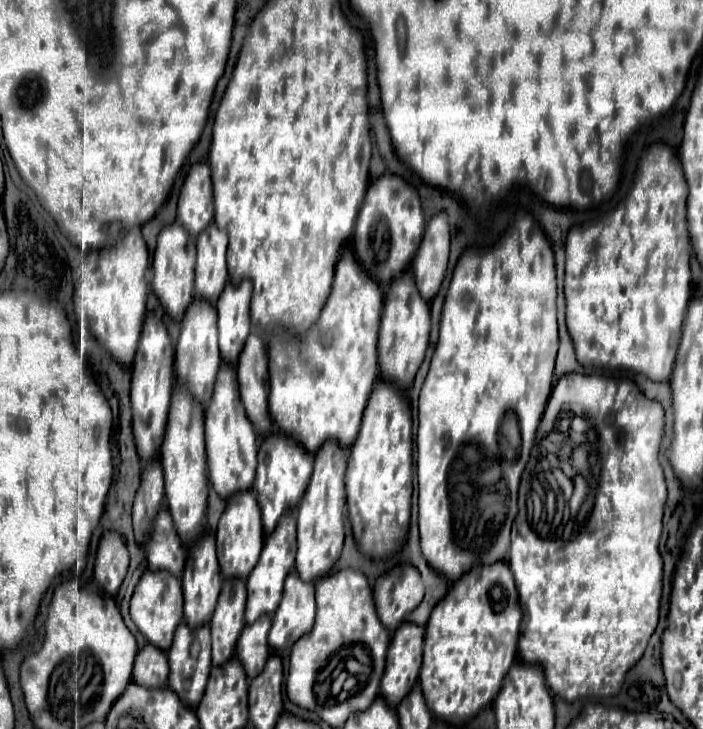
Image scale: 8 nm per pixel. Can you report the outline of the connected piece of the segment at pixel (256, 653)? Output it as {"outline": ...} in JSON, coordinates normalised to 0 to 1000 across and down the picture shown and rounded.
{"outline":[[[374,845],[366,853],[349,859],[349,864],[337,878],[334,897],[346,908],[354,930],[366,927],[383,903],[383,883],[380,883],[383,859],[385,859],[383,848]]]}

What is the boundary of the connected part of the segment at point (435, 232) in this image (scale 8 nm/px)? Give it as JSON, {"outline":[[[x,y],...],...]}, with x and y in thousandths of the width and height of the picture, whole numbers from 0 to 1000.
{"outline":[[[627,288],[610,302],[599,337],[585,362],[593,392],[605,412],[613,412],[630,387],[639,357],[639,332],[639,299],[636,291]]]}

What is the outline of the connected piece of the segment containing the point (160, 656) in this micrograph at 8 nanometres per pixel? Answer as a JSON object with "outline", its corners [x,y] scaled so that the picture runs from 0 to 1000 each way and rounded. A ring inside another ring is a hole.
{"outline":[[[206,883],[192,903],[189,936],[201,936],[201,941],[223,944],[238,938],[238,927],[240,927],[238,897],[218,883]]]}

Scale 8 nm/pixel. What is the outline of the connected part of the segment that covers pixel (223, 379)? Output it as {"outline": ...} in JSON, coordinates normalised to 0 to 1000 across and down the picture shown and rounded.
{"outline":[[[314,497],[309,521],[303,529],[303,543],[292,560],[292,606],[294,606],[294,639],[297,661],[314,683],[326,683],[343,672],[354,672],[363,656],[366,639],[366,612],[363,612],[363,587],[349,568],[343,554],[337,510],[331,499]]]}

